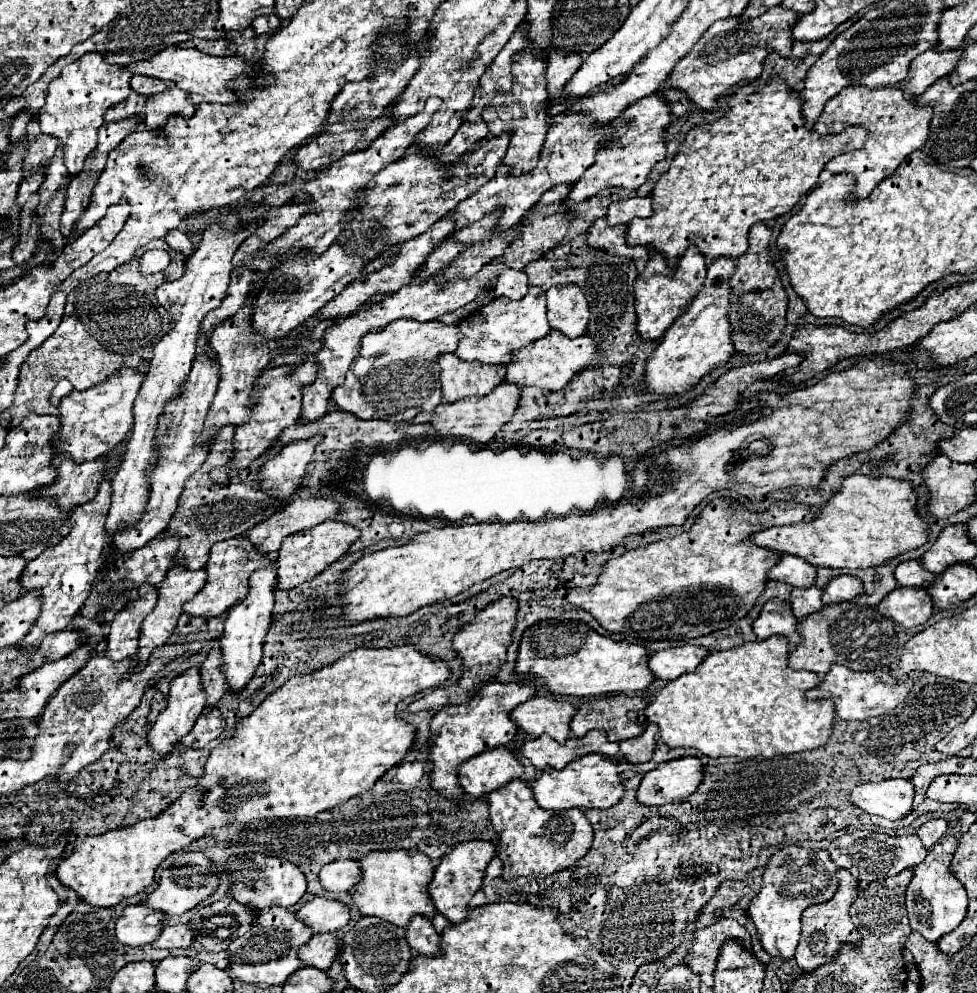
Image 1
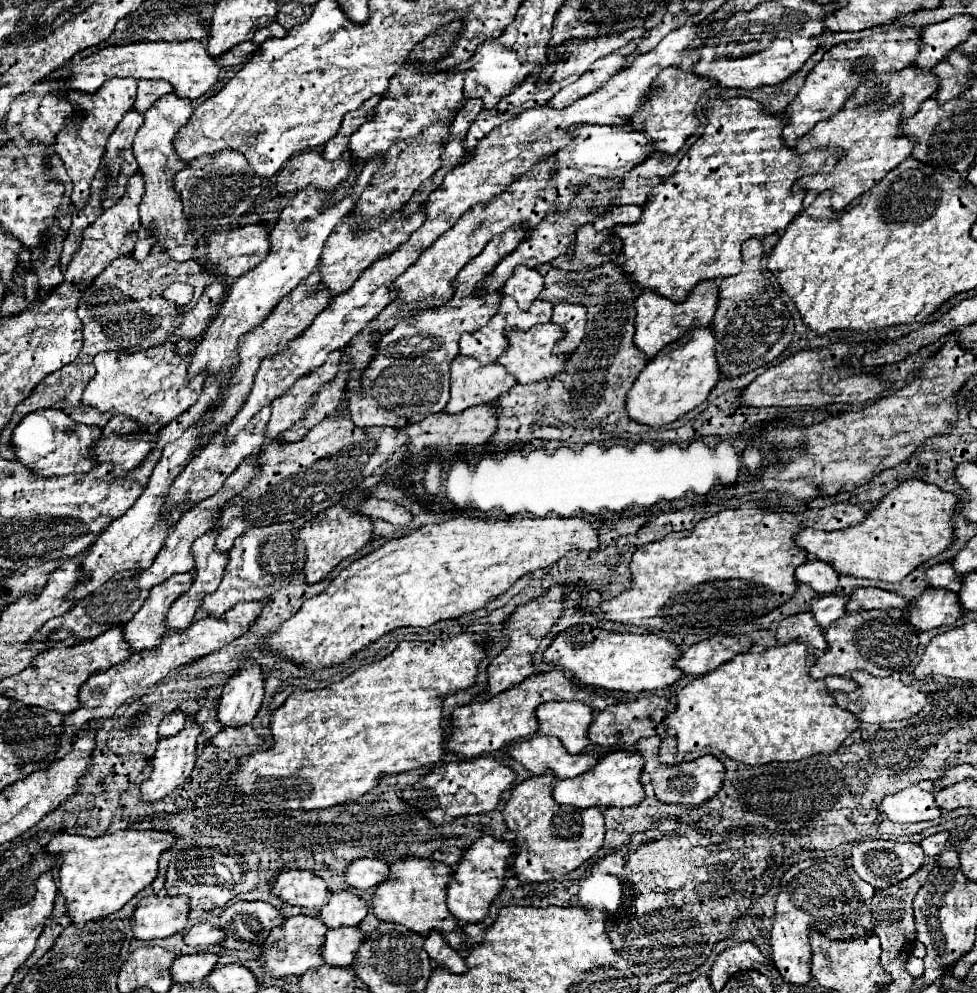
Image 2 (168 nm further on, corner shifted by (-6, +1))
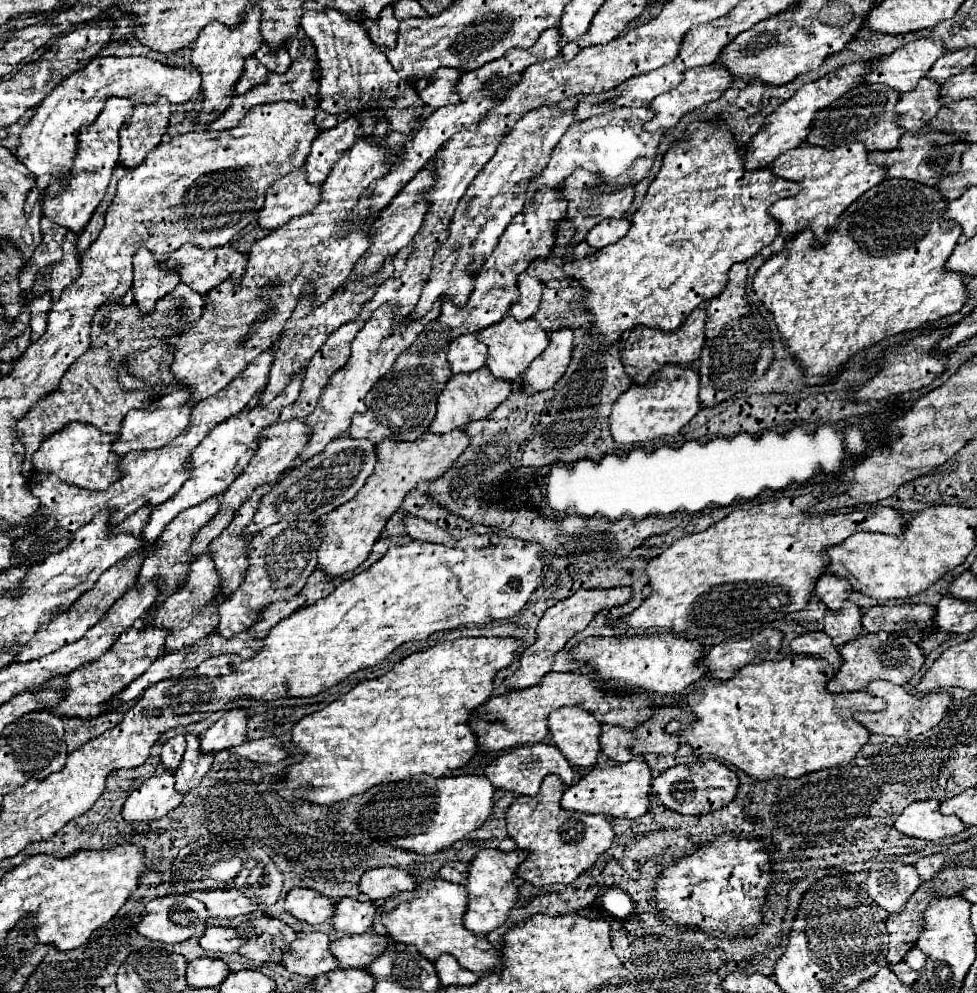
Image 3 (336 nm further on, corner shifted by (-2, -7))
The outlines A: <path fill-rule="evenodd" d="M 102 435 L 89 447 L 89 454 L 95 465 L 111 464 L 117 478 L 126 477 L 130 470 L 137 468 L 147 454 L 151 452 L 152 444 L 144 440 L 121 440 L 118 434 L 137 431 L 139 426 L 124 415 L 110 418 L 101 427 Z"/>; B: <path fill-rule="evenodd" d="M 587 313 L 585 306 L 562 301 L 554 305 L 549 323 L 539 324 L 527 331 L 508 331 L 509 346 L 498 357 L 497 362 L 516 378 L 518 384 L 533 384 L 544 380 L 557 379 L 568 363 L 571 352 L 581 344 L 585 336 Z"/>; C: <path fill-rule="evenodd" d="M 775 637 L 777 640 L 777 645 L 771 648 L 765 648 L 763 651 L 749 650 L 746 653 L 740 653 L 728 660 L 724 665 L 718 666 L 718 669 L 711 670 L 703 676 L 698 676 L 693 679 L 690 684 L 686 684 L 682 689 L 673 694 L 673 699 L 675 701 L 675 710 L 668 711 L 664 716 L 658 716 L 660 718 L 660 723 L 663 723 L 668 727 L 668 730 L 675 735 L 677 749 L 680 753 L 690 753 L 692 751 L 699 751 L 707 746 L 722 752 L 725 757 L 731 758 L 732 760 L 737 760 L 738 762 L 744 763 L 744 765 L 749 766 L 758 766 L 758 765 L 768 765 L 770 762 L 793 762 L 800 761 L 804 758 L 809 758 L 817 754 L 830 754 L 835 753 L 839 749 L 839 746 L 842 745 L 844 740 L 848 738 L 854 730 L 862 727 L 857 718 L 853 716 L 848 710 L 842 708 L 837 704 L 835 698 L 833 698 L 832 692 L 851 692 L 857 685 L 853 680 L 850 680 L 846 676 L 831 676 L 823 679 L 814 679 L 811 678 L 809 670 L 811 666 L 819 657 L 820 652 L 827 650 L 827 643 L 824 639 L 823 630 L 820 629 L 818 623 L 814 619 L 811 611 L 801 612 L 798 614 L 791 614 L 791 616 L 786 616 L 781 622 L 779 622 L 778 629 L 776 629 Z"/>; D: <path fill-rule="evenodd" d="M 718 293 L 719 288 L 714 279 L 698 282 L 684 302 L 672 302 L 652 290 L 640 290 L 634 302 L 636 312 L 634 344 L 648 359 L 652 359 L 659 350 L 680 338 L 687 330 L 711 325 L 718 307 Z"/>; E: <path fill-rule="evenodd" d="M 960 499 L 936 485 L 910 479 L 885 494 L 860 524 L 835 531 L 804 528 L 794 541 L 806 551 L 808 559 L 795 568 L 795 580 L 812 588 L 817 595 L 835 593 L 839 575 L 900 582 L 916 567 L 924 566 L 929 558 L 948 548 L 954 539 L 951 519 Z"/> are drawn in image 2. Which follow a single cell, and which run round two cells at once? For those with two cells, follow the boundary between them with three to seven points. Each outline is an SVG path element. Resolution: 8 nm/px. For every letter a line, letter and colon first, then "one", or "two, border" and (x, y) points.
A: one
B: two, border (551, 322), (565, 331), (565, 334), (557, 342), (555, 349), (559, 352), (570, 353)
C: two, border (777, 645), (786, 643), (791, 639), (800, 638), (819, 652)
D: one
E: two, border (808, 558), (816, 558), (827, 562), (839, 574)

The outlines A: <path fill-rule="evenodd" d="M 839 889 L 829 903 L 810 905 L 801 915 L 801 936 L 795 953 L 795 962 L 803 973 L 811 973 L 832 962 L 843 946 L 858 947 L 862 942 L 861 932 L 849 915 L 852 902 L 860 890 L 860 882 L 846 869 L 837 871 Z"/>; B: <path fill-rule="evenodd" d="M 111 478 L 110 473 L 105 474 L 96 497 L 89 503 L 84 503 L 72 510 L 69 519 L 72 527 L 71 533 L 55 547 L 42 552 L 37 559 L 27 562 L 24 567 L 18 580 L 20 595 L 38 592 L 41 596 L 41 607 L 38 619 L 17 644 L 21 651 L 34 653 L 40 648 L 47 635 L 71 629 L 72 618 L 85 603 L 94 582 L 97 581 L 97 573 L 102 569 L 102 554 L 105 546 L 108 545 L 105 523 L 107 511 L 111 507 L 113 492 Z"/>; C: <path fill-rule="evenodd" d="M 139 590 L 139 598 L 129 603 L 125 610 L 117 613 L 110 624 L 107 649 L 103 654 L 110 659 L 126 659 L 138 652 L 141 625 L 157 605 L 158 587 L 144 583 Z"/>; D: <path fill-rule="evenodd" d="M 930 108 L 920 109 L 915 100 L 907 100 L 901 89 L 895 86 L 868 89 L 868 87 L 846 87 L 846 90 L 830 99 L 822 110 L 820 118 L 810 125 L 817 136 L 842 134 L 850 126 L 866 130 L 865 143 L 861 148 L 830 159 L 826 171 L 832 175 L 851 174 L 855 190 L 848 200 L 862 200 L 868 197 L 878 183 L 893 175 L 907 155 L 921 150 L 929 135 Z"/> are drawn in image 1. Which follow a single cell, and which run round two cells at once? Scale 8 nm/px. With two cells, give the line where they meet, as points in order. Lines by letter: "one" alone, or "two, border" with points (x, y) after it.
A: one
B: one
C: one
D: one

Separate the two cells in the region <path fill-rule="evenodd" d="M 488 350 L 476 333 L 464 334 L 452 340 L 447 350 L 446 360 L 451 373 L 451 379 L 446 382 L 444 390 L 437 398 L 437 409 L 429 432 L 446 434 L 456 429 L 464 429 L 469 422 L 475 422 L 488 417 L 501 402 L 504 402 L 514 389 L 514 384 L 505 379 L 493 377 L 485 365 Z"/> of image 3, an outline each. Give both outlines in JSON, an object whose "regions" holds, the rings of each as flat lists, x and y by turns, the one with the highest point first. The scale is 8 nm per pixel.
{"regions":[[[476,333,464,334,452,340,447,350,446,360,451,376,470,374,486,364,488,350]],[[484,365,470,374,456,374,446,382,444,390,437,398,437,409,429,432,446,434,456,429,464,429,469,422,475,422,488,417,501,402,504,402,514,389,514,384,505,379,493,377,490,369]]]}

